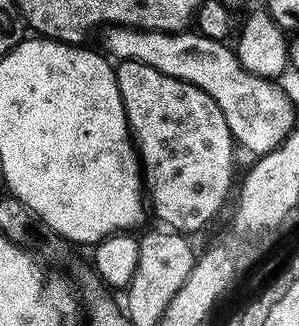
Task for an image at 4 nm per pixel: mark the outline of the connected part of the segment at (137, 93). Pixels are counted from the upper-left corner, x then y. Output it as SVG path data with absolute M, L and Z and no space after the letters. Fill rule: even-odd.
M134 60L117 61L114 69L118 80L118 92L126 108L128 128L132 131L132 140L140 160L142 181L147 205L156 213L157 223L167 229L175 230L185 236L192 236L195 230L204 230L216 218L216 213L224 206L234 190L232 177L236 174L237 147L232 140L232 133L222 116L222 108L214 104L202 88L186 84L186 80L174 80L166 72L158 72L150 64Z

